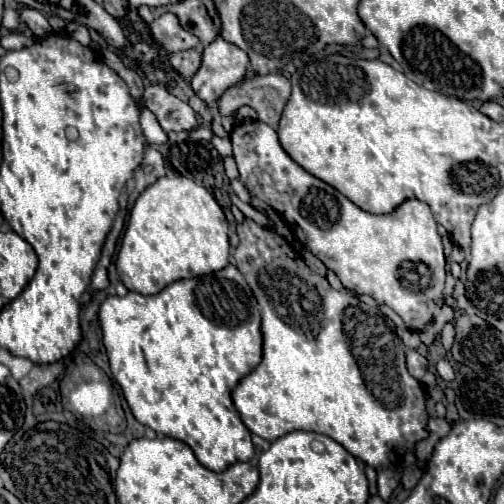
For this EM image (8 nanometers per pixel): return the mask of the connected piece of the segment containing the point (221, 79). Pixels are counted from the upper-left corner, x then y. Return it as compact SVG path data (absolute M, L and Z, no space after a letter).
M218 36L204 48L202 66L192 78L192 88L204 102L214 102L226 88L244 78L248 64L244 50Z

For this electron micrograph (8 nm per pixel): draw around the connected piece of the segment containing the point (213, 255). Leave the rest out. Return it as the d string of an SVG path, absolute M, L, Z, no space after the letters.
M176 173L172 178L168 176L158 178L138 196L128 218L128 228L120 242L120 252L116 256L116 270L122 284L128 290L138 294L158 294L162 288L166 288L176 280L222 270L228 264L228 256L230 256L228 222L222 208L204 186L198 186L196 182Z

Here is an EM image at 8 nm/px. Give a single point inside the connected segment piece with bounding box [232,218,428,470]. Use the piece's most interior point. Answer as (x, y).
(331, 364)

